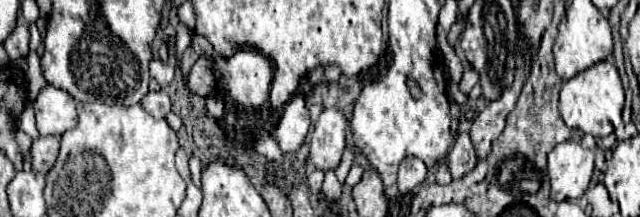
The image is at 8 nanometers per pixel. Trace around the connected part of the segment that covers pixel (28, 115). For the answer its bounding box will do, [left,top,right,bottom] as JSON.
[19,104,39,140]

